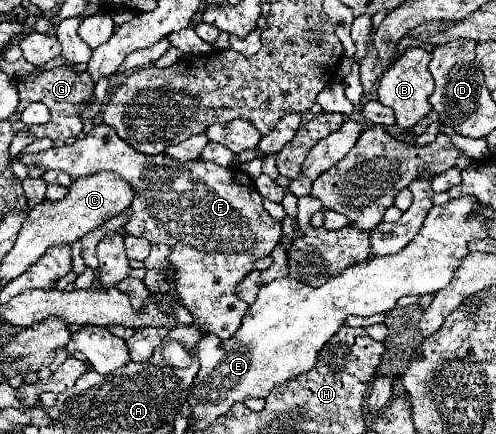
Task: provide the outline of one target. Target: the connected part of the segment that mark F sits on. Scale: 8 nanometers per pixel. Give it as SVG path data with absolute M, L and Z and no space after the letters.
M101 123L93 125L93 129L87 133L85 139L75 141L69 147L53 147L49 151L23 155L21 161L25 165L35 163L45 169L59 169L71 175L71 179L79 179L85 175L93 175L97 171L115 171L121 175L127 183L135 187L139 193L135 201L131 203L129 211L131 217L123 231L135 237L145 237L151 243L167 243L171 247L171 263L177 269L177 293L183 301L183 305L191 311L195 325L205 325L207 333L213 333L221 339L229 339L237 327L241 325L241 319L247 311L247 303L237 297L237 285L255 269L255 261L261 257L271 255L273 247L279 243L283 231L281 223L275 221L261 203L259 193L253 189L253 181L247 173L233 167L219 167L211 161L189 161L179 163L171 159L169 155L143 155L137 153L131 145L127 145L123 139L117 137L115 129Z

